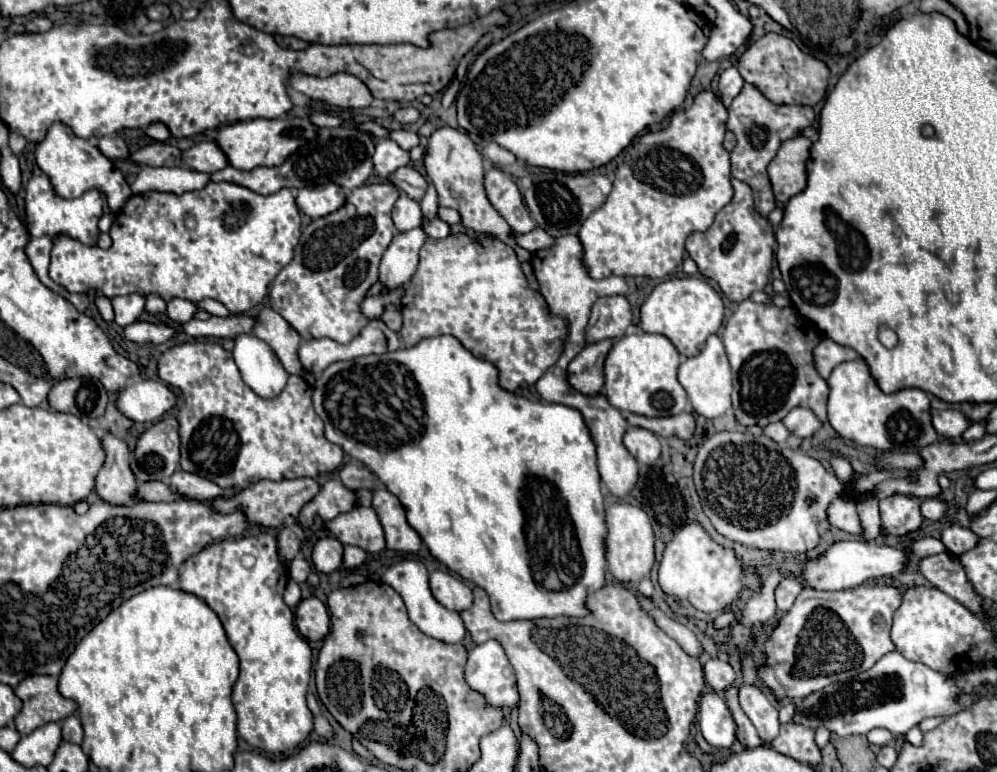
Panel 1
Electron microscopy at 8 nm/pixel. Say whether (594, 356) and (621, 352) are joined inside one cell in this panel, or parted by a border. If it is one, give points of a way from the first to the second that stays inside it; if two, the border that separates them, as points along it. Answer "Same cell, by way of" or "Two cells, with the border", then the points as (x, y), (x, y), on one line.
Two cells, with the border (602, 393), (605, 385), (605, 360), (608, 356), (608, 353), (610, 352), (610, 349), (612, 349), (612, 347), (614, 346), (616, 339)

